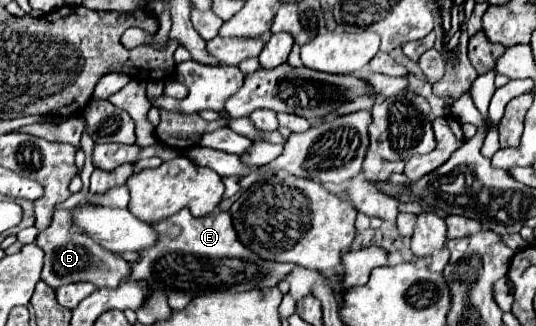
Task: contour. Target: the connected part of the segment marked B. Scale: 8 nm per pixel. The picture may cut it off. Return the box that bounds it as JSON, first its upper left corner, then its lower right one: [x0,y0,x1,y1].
[35,209,132,289]

